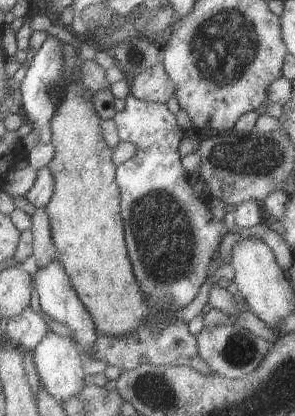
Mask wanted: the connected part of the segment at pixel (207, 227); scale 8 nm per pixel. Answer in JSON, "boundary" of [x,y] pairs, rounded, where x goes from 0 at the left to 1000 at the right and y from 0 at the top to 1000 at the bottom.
{"boundary":[[[441,226],[424,243],[424,260],[397,267],[383,288],[393,298],[403,334],[410,339],[444,341],[464,356],[458,373],[427,389],[417,389],[410,399],[397,404],[397,438],[407,440],[410,450],[410,514],[424,529],[427,591],[437,596],[434,606],[441,627],[451,642],[451,654],[464,666],[464,678],[471,678],[471,688],[478,688],[478,697],[485,697],[485,707],[519,721],[519,740],[525,740],[539,755],[553,755],[559,748],[566,752],[573,748],[610,748],[637,736],[668,714],[681,688],[688,688],[695,673],[702,673],[702,647],[708,644],[722,613],[736,611],[742,587],[749,587],[759,565],[793,555],[776,553],[759,526],[739,529],[715,514],[715,505],[702,500],[702,486],[695,486],[692,476],[671,476],[658,469],[654,452],[641,438],[644,418],[637,418],[614,397],[617,380],[603,365],[627,313],[600,298],[600,284],[593,284],[597,274],[586,274],[586,269],[573,264],[566,248],[471,240],[447,226]]]}

